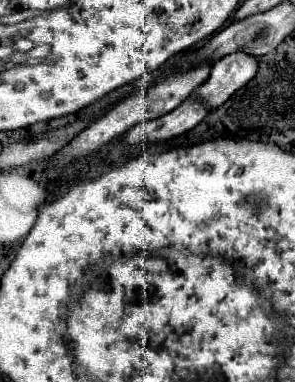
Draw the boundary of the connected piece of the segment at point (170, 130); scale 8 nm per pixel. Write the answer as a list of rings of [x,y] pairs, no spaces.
[[[194,99],[184,101],[172,113],[166,113],[164,117],[158,117],[158,119],[152,119],[152,121],[146,121],[146,123],[134,127],[126,135],[124,145],[136,145],[144,139],[146,141],[164,141],[164,139],[176,137],[180,133],[194,129],[194,125],[198,125],[206,117],[206,113],[208,113],[208,109],[202,103],[198,103]]]

